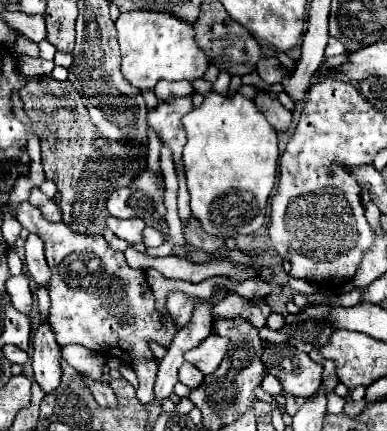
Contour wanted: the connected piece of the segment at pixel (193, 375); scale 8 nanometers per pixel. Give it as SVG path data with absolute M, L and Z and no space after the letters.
M184 362L184 364L180 366L178 376L180 376L180 382L186 384L188 388L198 388L198 386L202 384L202 380L204 380L204 374L202 374L196 366L192 366L192 364L188 364L188 362Z

